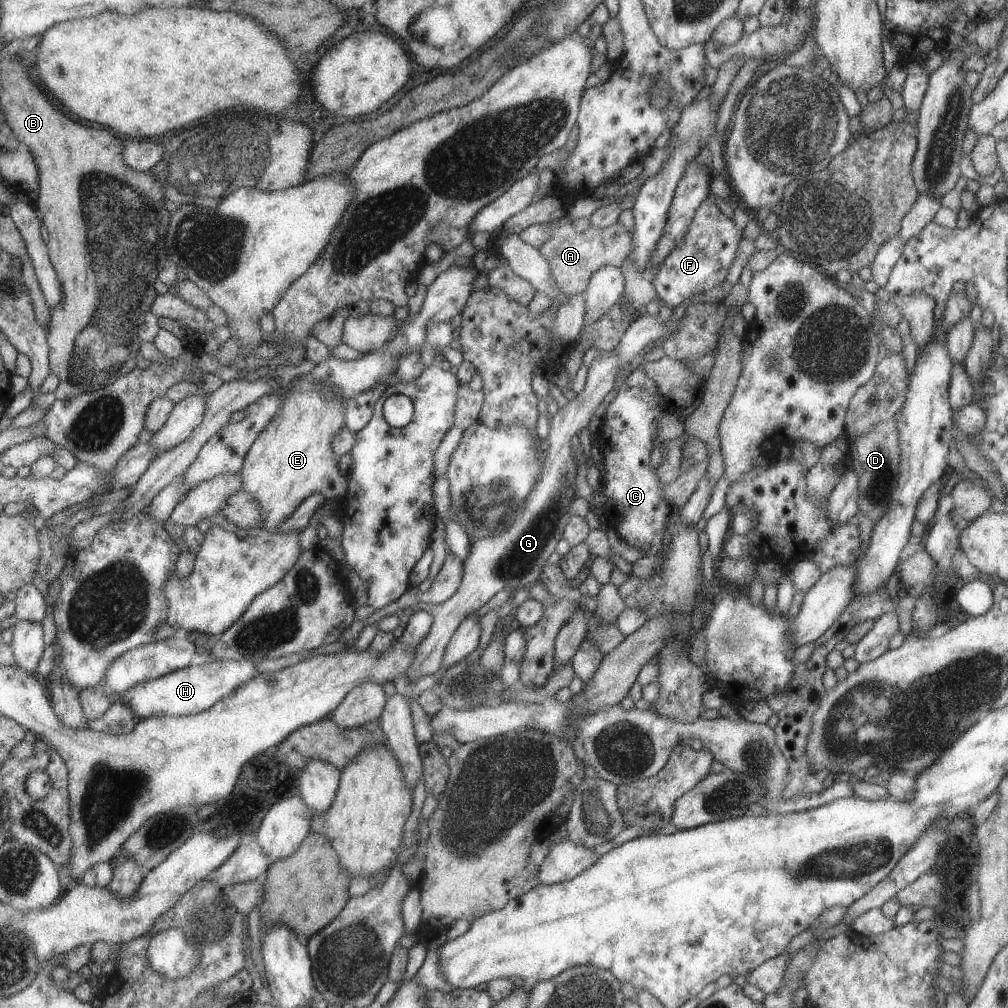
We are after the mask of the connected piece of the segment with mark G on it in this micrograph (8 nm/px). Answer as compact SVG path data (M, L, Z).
M664 313L657 314L657 316L646 314L639 316L623 331L615 348L600 351L599 358L595 358L590 363L583 390L569 396L565 406L551 415L548 435L545 438L547 456L543 460L543 468L533 488L523 498L523 506L513 514L511 526L505 530L499 530L497 534L489 532L482 538L471 538L467 534L471 550L462 562L463 574L457 590L444 602L419 606L420 609L424 609L433 616L433 624L427 636L415 647L417 650L415 660L411 662L407 670L406 678L409 681L417 680L425 674L440 672L445 646L459 626L459 622L488 602L496 592L503 588L511 588L512 592L515 592L538 582L545 560L555 550L555 544L562 538L564 526L571 516L571 502L576 497L574 482L577 468L569 447L571 436L576 435L581 428L586 428L595 408L615 386L617 368L631 362L633 356L644 352L653 342L660 342L663 338L669 338L675 334L679 326L681 326L681 319L670 320Z

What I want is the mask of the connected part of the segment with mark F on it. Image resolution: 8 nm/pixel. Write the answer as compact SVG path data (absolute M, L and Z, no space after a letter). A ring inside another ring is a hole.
M707 196L701 200L683 242L663 260L651 280L657 296L668 310L678 306L689 296L704 294L725 281L727 270L735 258L742 232L739 232L732 219L723 216L715 200L714 196Z

